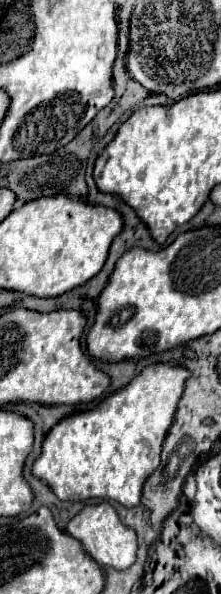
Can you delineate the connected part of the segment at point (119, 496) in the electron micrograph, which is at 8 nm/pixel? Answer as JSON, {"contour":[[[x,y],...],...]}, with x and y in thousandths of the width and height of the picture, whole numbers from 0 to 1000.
{"contour":[[[674,613],[439,687],[294,700],[204,734],[195,761],[149,781],[149,798],[213,811],[276,842],[493,838],[575,855],[620,852],[656,808],[729,781],[729,747],[774,721],[855,633],[864,626],[819,613]]]}

